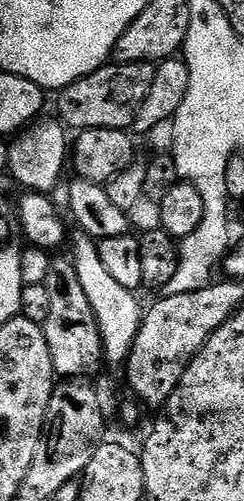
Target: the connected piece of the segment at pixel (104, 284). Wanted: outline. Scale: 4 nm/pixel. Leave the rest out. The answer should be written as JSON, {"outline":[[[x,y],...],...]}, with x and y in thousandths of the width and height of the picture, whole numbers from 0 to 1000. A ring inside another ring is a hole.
{"outline":[[[320,461],[291,471],[287,493],[291,485],[287,515],[320,543],[320,561],[332,563],[336,577],[365,595],[369,613],[385,619],[389,637],[406,645],[410,671],[422,675],[426,719],[443,729],[504,731],[545,693],[549,673],[578,655],[586,611],[574,613],[553,583],[504,577],[500,569],[488,569],[484,561],[471,561],[467,553],[439,543],[398,479]]]}

